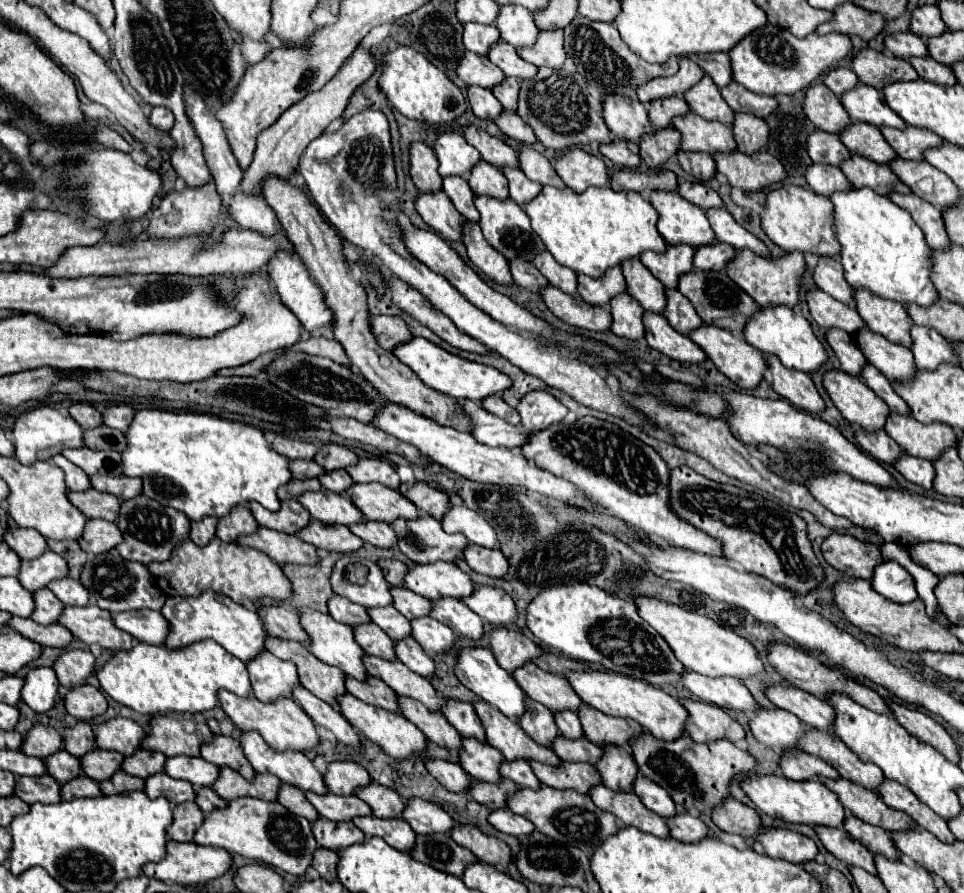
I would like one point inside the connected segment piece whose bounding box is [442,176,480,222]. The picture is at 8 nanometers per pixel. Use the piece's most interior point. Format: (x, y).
(457, 189)

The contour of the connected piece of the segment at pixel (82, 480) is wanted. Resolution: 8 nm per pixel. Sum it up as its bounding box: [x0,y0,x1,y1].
[52,456,90,492]

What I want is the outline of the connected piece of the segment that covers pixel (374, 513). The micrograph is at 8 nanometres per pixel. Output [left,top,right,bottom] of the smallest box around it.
[346,482,418,524]

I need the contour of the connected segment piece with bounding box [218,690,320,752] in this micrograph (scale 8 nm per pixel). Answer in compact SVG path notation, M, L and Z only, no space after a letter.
M220 690L218 692L218 700L220 700L220 706L222 710L232 718L232 722L242 730L258 730L262 734L262 738L274 748L274 750L298 750L298 752L304 752L304 750L310 750L314 748L320 738L316 734L316 728L314 728L314 722L310 720L310 716L292 700L276 700L272 704L264 704L260 700L256 700L254 696L246 696L246 698L240 698L228 690Z

